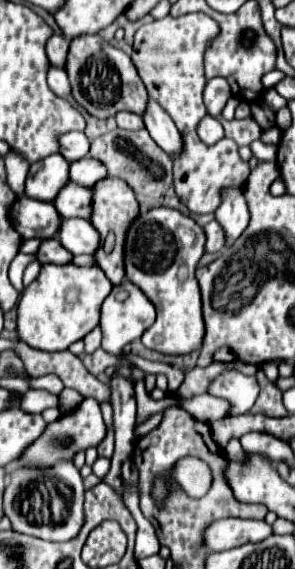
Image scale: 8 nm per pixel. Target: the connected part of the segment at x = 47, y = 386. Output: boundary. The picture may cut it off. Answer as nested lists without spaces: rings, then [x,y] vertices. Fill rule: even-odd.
[[[43,375],[43,377],[25,377],[29,381],[31,389],[45,389],[49,393],[61,393],[63,391],[63,383],[59,381],[59,377],[53,375]]]

